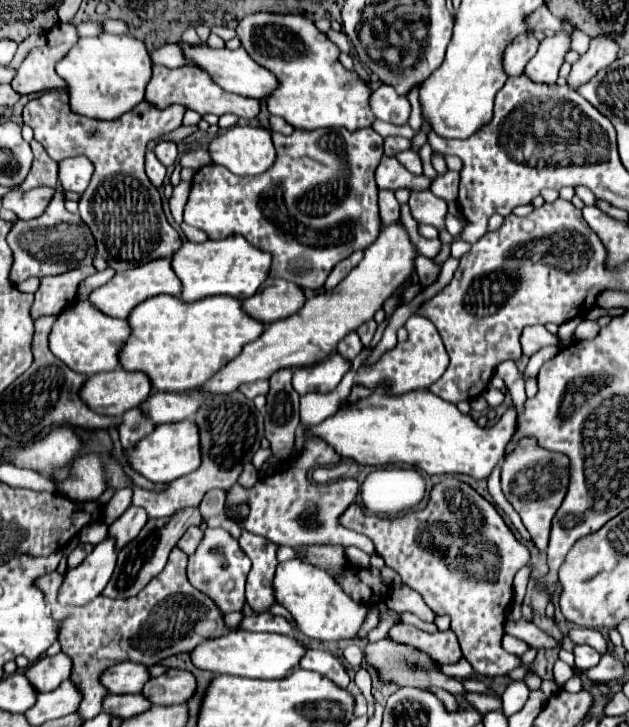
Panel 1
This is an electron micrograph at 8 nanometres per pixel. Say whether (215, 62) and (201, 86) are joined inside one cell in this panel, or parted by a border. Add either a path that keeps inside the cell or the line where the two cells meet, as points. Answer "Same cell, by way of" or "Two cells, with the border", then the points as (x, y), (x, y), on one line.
Two cells, with the border (192, 66), (198, 67), (202, 72), (207, 73), (210, 80), (213, 80), (213, 83), (217, 84), (221, 89), (260, 100)

